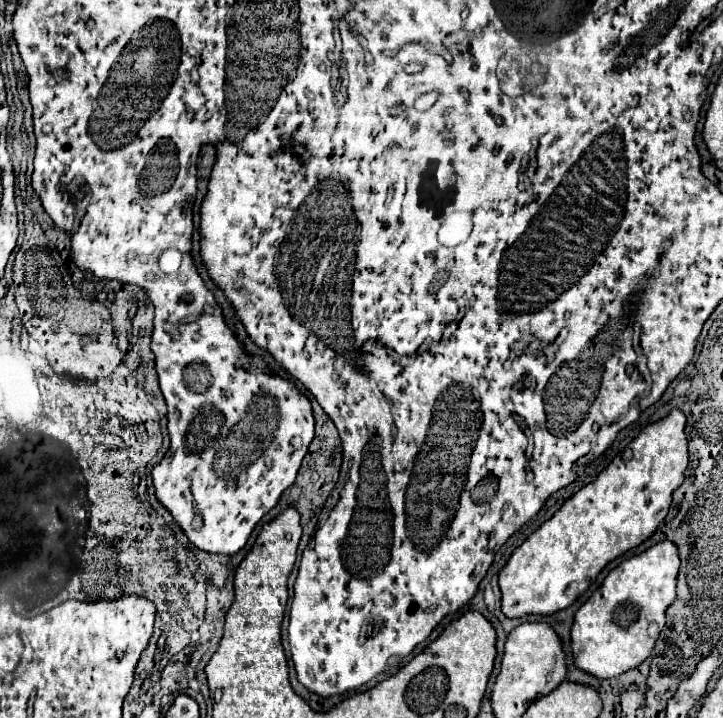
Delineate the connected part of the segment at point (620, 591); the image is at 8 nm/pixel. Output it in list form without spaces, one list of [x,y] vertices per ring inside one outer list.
[[[661,541],[619,563],[575,613],[571,629],[575,665],[603,679],[617,677],[641,665],[651,655],[665,625],[665,611],[677,597],[679,567],[679,551],[671,541]]]

